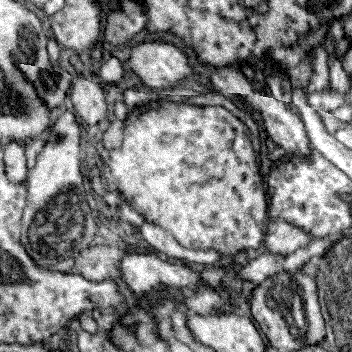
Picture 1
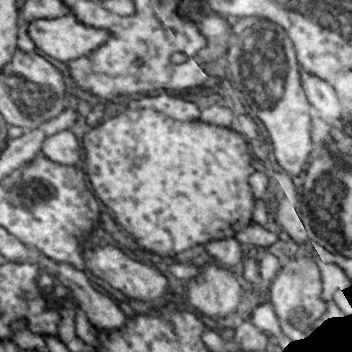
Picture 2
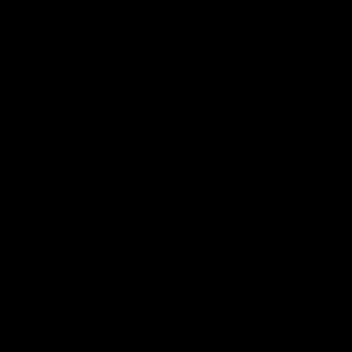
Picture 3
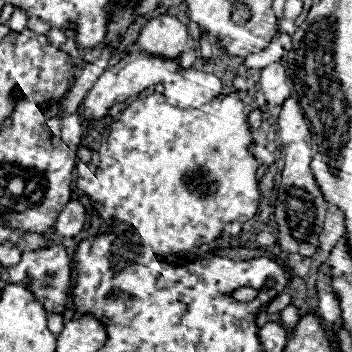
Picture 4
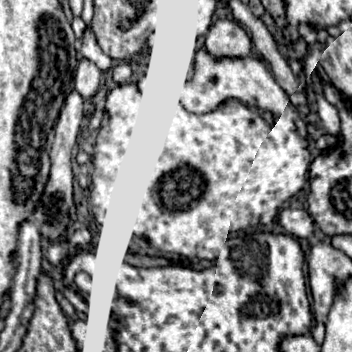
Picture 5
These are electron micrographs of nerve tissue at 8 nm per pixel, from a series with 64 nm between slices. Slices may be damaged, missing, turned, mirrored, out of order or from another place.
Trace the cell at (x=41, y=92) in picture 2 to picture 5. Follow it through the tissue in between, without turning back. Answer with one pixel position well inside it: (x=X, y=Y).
(x=328, y=267)

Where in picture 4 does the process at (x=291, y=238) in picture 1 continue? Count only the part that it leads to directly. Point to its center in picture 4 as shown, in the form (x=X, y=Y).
(x=70, y=221)

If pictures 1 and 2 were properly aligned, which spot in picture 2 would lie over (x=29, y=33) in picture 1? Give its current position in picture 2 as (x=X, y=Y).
(x=322, y=228)

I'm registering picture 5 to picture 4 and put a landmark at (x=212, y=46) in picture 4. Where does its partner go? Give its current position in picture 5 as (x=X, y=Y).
(x=144, y=50)

